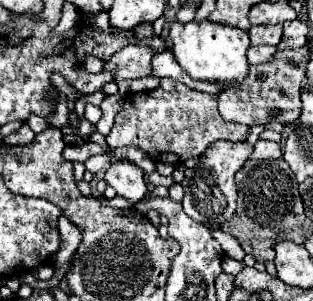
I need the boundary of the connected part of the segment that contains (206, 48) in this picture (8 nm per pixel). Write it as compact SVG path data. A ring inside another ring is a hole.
M208 18L202 22L190 22L190 24L172 24L170 26L170 40L172 40L172 54L176 56L178 64L196 80L206 82L222 82L222 84L240 84L248 74L248 60L246 50L250 46L248 32L214 24Z

